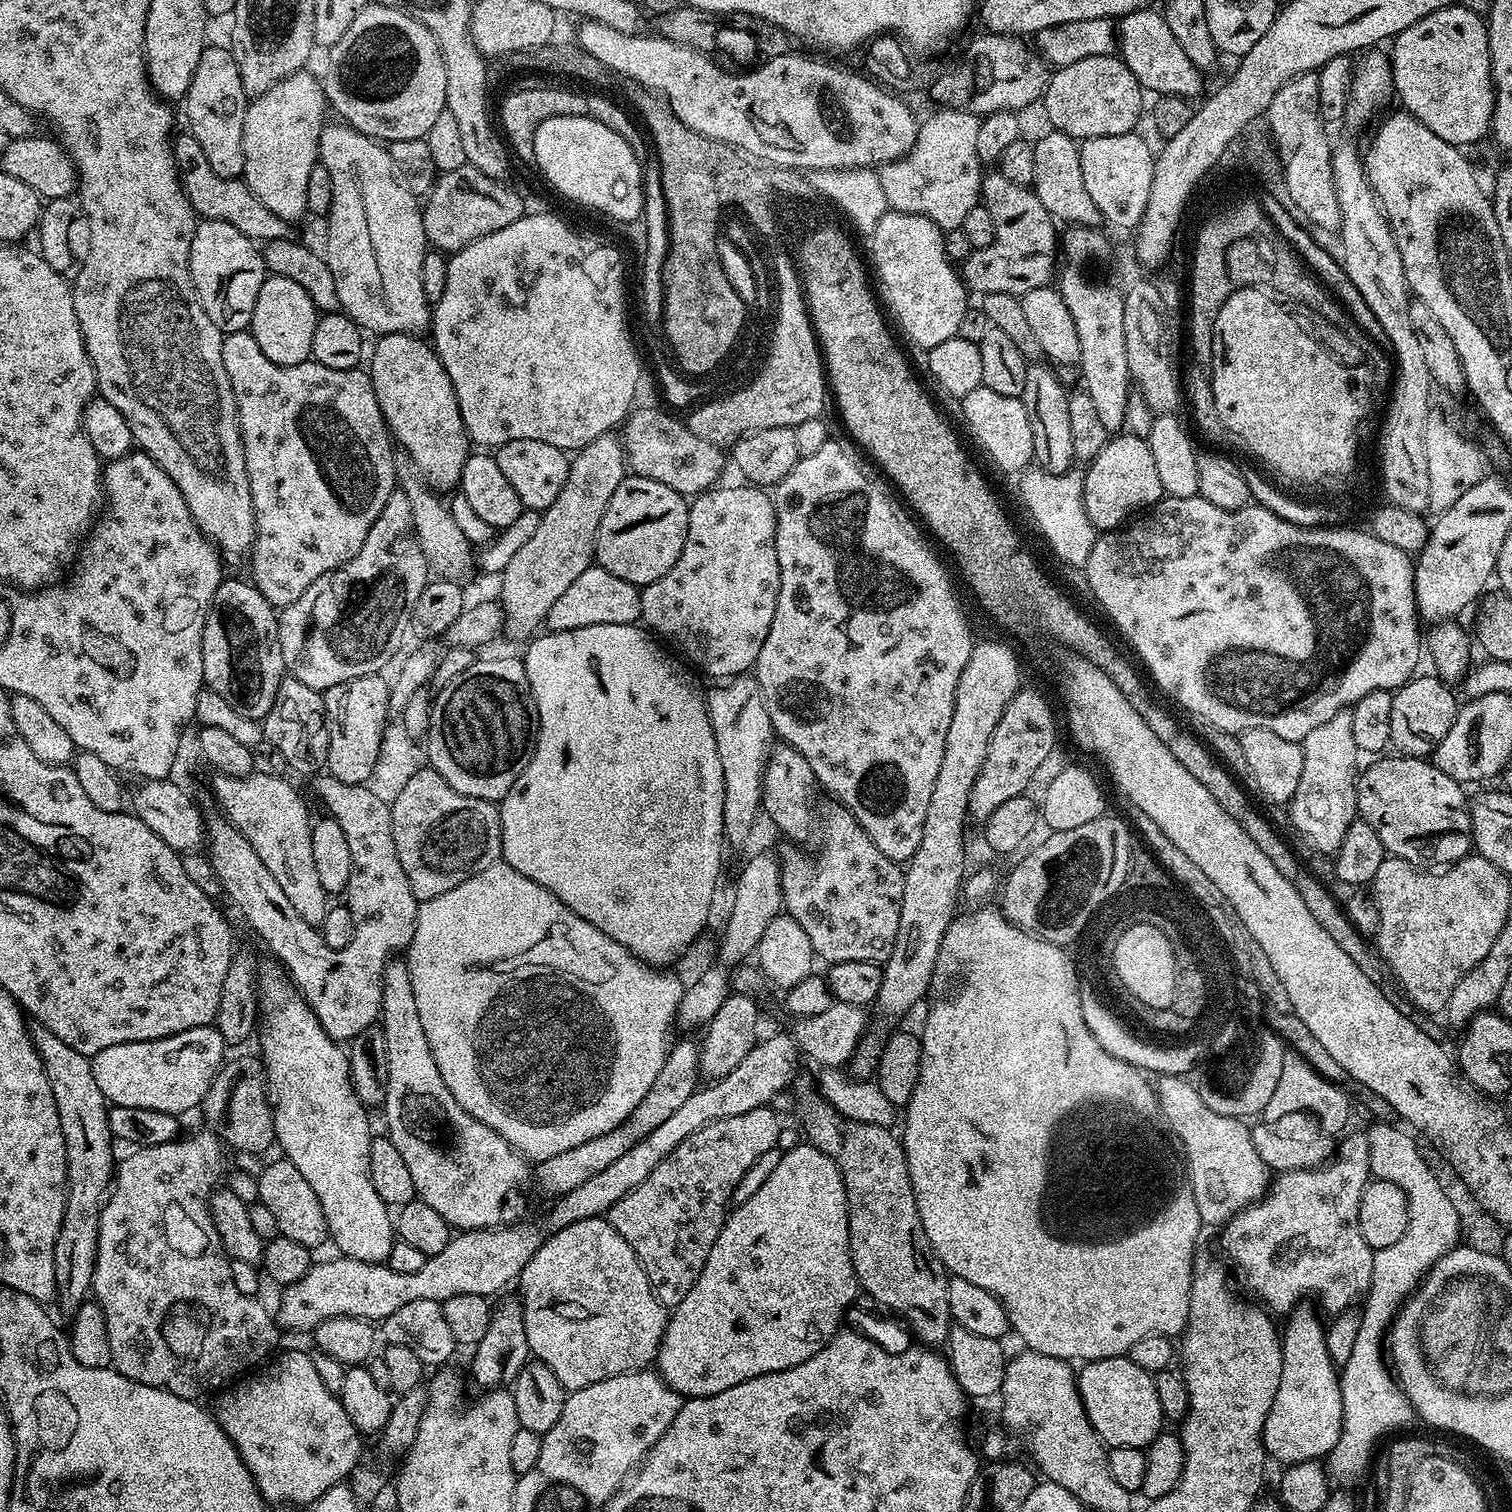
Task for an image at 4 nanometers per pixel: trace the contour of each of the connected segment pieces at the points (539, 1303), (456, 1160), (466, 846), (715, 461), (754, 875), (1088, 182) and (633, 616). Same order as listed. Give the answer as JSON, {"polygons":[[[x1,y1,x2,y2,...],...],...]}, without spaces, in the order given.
{"polygons":[[[598,1216,586,1218,582,1222,574,1222,562,1230,551,1233,540,1245,540,1248,534,1254,534,1258,530,1258,530,1262,526,1262,526,1266,518,1277,519,1284,518,1299,520,1308,524,1311,526,1342,528,1343,529,1353,535,1359,541,1360,546,1366,550,1366,550,1370,554,1370,554,1378,558,1378,558,1382,562,1382,562,1386,568,1392,577,1392,579,1388,594,1386,594,1382,602,1382,606,1378,614,1378,627,1372,645,1371,655,1361,664,1337,664,1331,668,1325,669,1309,665,1308,660,1299,656,1297,652,1284,646,1278,634,1250,630,1250,626,1238,622,1238,622,1234,618,1234,618,1230,614,1230,614,1226,610,1226,607,1219]],[[394,958,390,960,384,971,382,980,382,1006,380,1007,380,1019,378,1023,384,1030,384,1037,386,1038,386,1062,388,1063,388,1081,384,1083,384,1103,382,1105,384,1120,388,1123,386,1135,389,1140,394,1142,394,1147,402,1153,402,1158,406,1161,406,1167,410,1169,410,1175,414,1177,417,1197,424,1200,426,1206,434,1206,434,1210,438,1210,438,1214,442,1214,442,1218,446,1218,446,1222,456,1230,499,1228,517,1223,523,1217,520,1215,523,1214,524,1208,520,1205,520,1196,516,1191,527,1180,530,1180,529,1161,521,1156,516,1149,511,1148,506,1140,497,1134,497,1132,490,1130,490,1126,478,1122,478,1118,474,1118,466,1110,462,1110,462,1106,458,1106,454,1094,450,1094,450,1089,446,1086,446,1082,442,1082,442,1074,438,1074,438,1062,434,1062,434,1054,430,1050,430,1042,426,1042,426,1030,422,1030,422,1018,418,1018,418,1002,414,998,414,982,410,982,410,970,403,959]],[[430,766,417,768,413,777,403,787,402,794,399,794,390,807,398,862,402,862,402,870,406,870,410,890,417,901,438,898,438,894,446,894,446,890,454,890,458,882,466,882,466,878,474,878,474,874,486,870,486,866,501,859,499,807,490,800,458,794,458,790,448,785,442,774,438,774]],[[637,407,622,425,622,443,626,464,637,476,645,476,654,482,662,482,686,498,695,498,717,483,720,471,726,464,719,447,706,438,698,438,683,419,675,420,656,408]],[[756,852,752,857,749,858,748,861,744,864,744,869,741,870,740,873,736,876,736,889,732,892,732,909,728,912,728,921,724,924,724,934,720,938,720,960,724,964,740,964,744,959,751,957,753,953,756,951,756,947,758,946,758,942,762,938,762,934,766,930,766,926,770,926,770,922,774,922,774,918,776,916,781,915,782,909,784,906,784,899,782,898,782,878,780,877,780,862,779,859,774,855,771,856,768,852]],[[1136,132,1118,134,1110,138,1090,138,1079,145,1080,169,1082,170,1082,182,1090,193,1090,199,1094,206,1098,206,1101,217,1109,220,1116,228,1135,229,1140,223,1142,214,1146,210,1146,198,1150,198,1150,182,1154,178,1154,148]],[[593,566,582,570,578,579,550,606,547,627,554,632,578,630,582,626,610,626,611,624,636,624,640,620,641,589,635,584,610,574,610,570]]]}

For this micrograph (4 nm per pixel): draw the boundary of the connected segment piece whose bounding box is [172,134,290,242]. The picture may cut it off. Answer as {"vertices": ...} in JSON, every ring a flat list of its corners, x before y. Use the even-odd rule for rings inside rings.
{"vertices":[[183,135,175,137,172,152,176,155,176,170,180,184,197,217,230,222,234,230,242,230,242,234,246,234,246,238,254,242,278,240,289,235,289,221,279,220,277,216,270,214,270,210,266,210,266,206,258,202,258,198,249,190,243,179,218,178,218,174,210,170,210,162,206,154,202,154,202,146,198,146,198,142,192,135]]}

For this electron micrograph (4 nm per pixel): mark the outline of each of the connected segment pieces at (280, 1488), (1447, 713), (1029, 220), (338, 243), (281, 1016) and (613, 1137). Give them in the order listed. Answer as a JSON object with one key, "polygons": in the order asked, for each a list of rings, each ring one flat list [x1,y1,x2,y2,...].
{"polygons":[[[282,1352,263,1369,265,1372,261,1376,249,1375,240,1382,245,1384,237,1383,231,1390,221,1391,214,1415,230,1442,234,1442,242,1462,250,1470,258,1490,269,1505,310,1506,322,1498,326,1490,351,1477,362,1459,362,1434,350,1422,350,1418,346,1418,346,1410,342,1410,339,1395,328,1390,318,1378,311,1355,308,1352]],[[1413,675,1392,692,1392,705,1390,706,1390,734,1392,744,1405,756,1431,757,1432,752,1438,746,1446,734,1450,733,1451,724,1456,718,1458,701,1451,692,1453,690,1439,676]],[[988,170,983,173,980,194,984,208,990,210,990,218,994,218,994,242,990,242,990,246,985,248,973,250,962,261,962,279,965,285,977,294,997,294,1004,291,1017,297,1024,296,1030,290,1049,287,1053,283,1054,269,1058,264,1058,224,1046,210,1046,206,1038,202,1035,191,1031,187,1010,182,999,170]],[[343,122,325,123,324,129,320,132,320,155,319,163,326,166,330,174,332,183,332,205,326,217,328,223,328,245,322,248,323,255,330,266,330,274,334,274,334,286,338,286,338,298,340,299,340,308,342,312,351,317,353,323,365,333,376,332,377,337,386,334,420,334,432,323,432,308,428,300,422,294,422,258,426,251,428,239,424,233,424,213,422,211,421,201,412,194,400,181,397,176,394,165,391,162,391,156,387,147,381,141,373,140,372,137,362,134,357,128,349,128]],[[261,971,258,992,262,997,258,1004,262,1017,258,1024,261,1035,259,1055,264,1065,264,1076,268,1079,268,1105,272,1111,275,1143,278,1148,280,1144,284,1151,281,1152,283,1159,298,1166,302,1178,310,1182,310,1190,318,1194,322,1214,326,1214,331,1243,336,1243,340,1251,337,1253,350,1260,383,1264,394,1243,394,1216,382,1198,374,1194,374,1182,370,1182,370,1146,374,1129,368,1121,369,1109,352,1092,348,1053,330,1038,330,1034,326,1034,326,1030,322,1030,312,1007,283,971]],[[678,1040,671,1045,668,1061,662,1066,654,1086,648,1091,646,1098,638,1102,638,1106,624,1123,598,1138,592,1138,590,1142,584,1142,582,1146,574,1146,574,1150,566,1150,566,1154,554,1154,554,1158,546,1158,535,1165,534,1180,540,1183,542,1191,549,1192,552,1198,559,1198,582,1186,582,1182,594,1178,594,1174,606,1170,606,1166,612,1165,613,1162,618,1162,618,1158,622,1158,626,1150,630,1150,644,1137,658,1130,658,1126,662,1126,662,1122,666,1122,666,1118,670,1118,670,1114,674,1114,674,1110,678,1110,678,1106,682,1106,682,1102,686,1102,686,1098,696,1092,702,1078,701,1045,697,1041,695,1044,692,1040]]]}

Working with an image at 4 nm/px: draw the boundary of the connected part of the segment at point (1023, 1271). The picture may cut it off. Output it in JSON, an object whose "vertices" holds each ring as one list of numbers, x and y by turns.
{"vertices":[[976,906,963,916,957,915,944,931,942,946,938,950,938,958,934,966,932,984,928,987,926,1005,928,1017,924,1020,924,1032,919,1033,922,1062,918,1074,918,1086,914,1086,914,1094,903,1109,904,1132,902,1143,910,1182,914,1190,914,1198,918,1202,918,1218,922,1218,922,1230,926,1230,926,1238,934,1250,934,1254,942,1261,945,1269,952,1276,966,1278,966,1282,974,1282,974,1286,982,1286,982,1290,990,1290,1004,1304,1008,1312,1008,1322,1013,1333,1017,1332,1025,1340,1027,1347,1033,1352,1041,1352,1059,1360,1069,1362,1087,1362,1123,1356,1146,1334,1158,1334,1176,1338,1181,1335,1190,1314,1190,1286,1192,1270,1198,1259,1196,1243,1200,1240,1202,1221,1198,1214,1198,1202,1179,1200,1166,1207,1159,1219,1146,1221,1136,1233,1126,1234,1126,1238,1117,1242,1112,1250,1087,1250,1078,1247,1059,1249,1056,1243,1045,1235,1036,1215,1027,1207,1030,1193,1042,1182,1044,1177,1045,1142,1042,1126,1056,1117,1059,1109,1070,1103,1072,1088,1080,1089,1092,1098,1102,1098,1105,1094,1118,1096,1121,1104,1132,1104,1132,1108,1152,1109,1152,1099,1156,1092,1148,1092,1150,1080,1140,1080,1141,1069,1132,1064,1120,1063,1108,1058,1108,1055,1095,1040,1094,1034,1086,1026,1084,1017,1080,1016,1077,1005,1077,994,1072,988,1068,960,1063,959,1065,949,1049,940,1033,936,1031,932,1023,932,1021,928,1011,924,1004,917,999,907]]}

